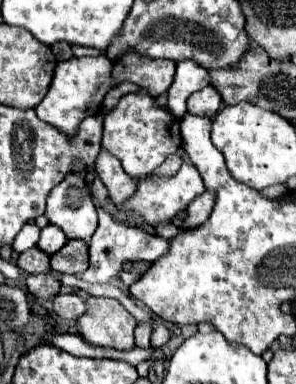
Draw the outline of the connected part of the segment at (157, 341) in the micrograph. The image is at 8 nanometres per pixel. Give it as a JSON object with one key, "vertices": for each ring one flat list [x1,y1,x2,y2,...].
{"vertices":[[157,326,151,334,151,346,153,348,163,348,167,344,167,340,169,340,169,330,165,326]]}

